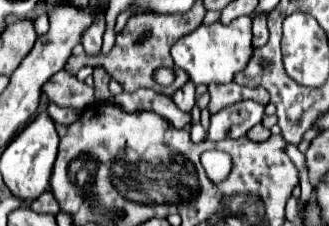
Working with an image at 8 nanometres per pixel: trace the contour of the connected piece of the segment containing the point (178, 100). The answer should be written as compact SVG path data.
M189 80L187 82L187 86L183 86L183 88L179 88L175 94L173 94L173 100L175 100L175 104L181 108L181 110L185 110L185 112L191 112L191 108L195 106L195 84Z

